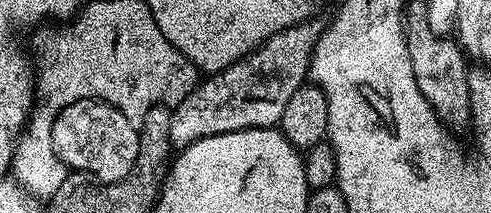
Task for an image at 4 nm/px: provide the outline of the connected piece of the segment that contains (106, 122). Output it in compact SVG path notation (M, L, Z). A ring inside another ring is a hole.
M79 99L74 105L66 105L52 126L51 154L54 153L72 171L84 171L100 183L117 183L131 173L136 164L140 148L140 132L137 124L130 122L117 107L104 103L101 99Z

